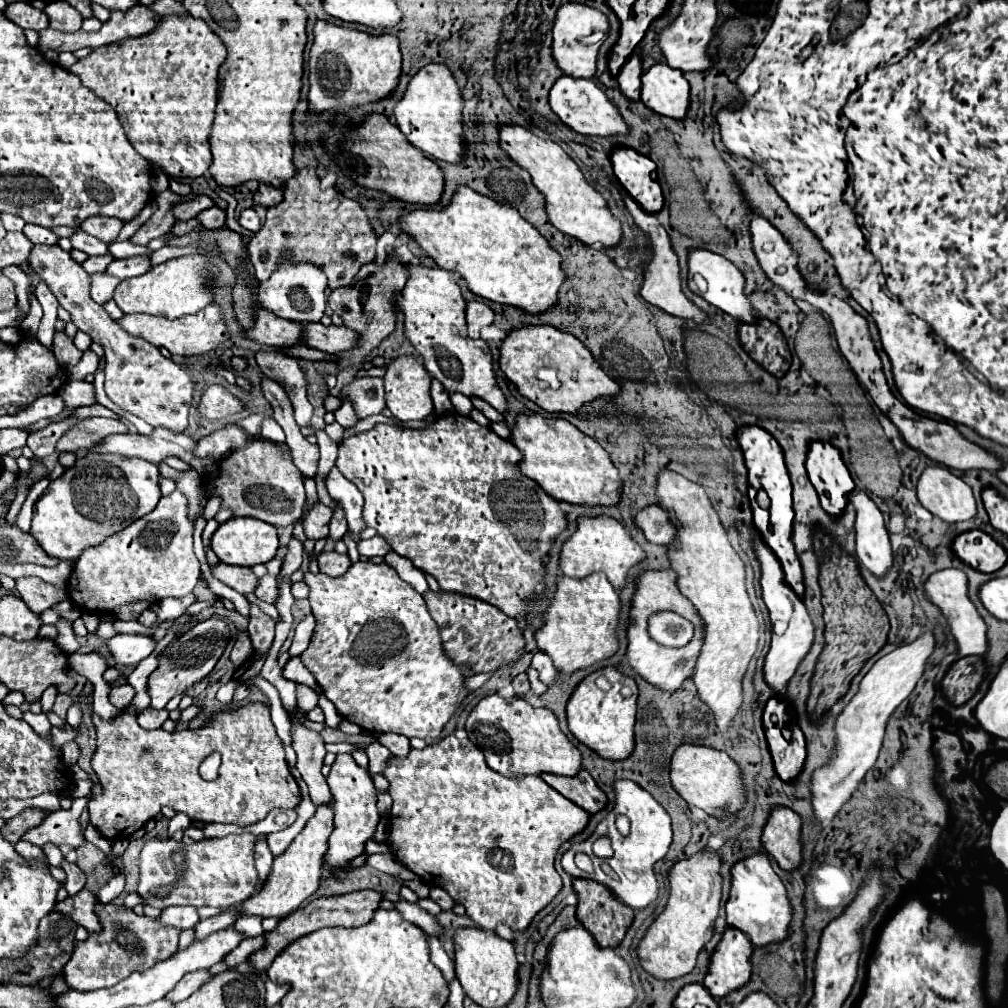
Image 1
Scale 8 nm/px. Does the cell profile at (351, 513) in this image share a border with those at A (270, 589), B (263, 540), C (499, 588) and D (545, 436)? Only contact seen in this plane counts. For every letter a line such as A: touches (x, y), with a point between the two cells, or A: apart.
A: apart
B: apart
C: touches (357, 489)
D: apart

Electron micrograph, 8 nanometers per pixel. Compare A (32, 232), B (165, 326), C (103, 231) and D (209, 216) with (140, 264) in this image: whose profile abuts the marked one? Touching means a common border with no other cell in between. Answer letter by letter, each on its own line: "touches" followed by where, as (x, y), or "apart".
A: apart
B: apart
C: apart
D: apart

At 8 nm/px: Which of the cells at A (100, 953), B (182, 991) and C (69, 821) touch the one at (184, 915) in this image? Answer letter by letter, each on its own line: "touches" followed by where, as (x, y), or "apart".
A: touches (167, 925)
B: apart
C: apart

